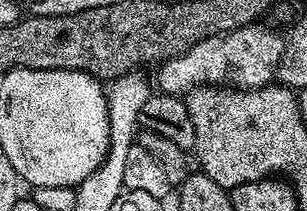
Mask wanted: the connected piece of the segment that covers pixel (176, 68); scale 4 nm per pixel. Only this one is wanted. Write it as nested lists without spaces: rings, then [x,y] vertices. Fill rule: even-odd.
[[[253,23],[247,28],[205,38],[205,42],[197,42],[197,46],[185,50],[180,56],[162,61],[158,67],[159,73],[155,78],[153,76],[154,87],[164,96],[183,98],[195,88],[230,85],[231,76],[237,75],[239,68],[247,71],[251,82],[270,81],[273,70],[279,67],[281,48],[280,45],[275,45],[275,36],[269,29],[259,27],[263,26]]]

